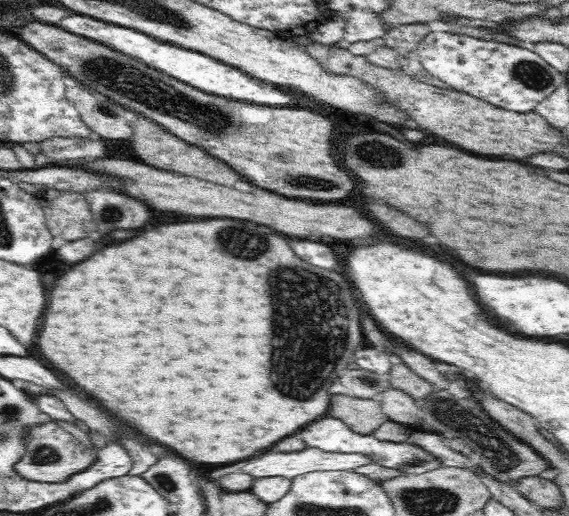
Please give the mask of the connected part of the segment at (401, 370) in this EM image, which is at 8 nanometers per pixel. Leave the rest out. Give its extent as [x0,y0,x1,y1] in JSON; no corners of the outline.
[387,360,435,399]

